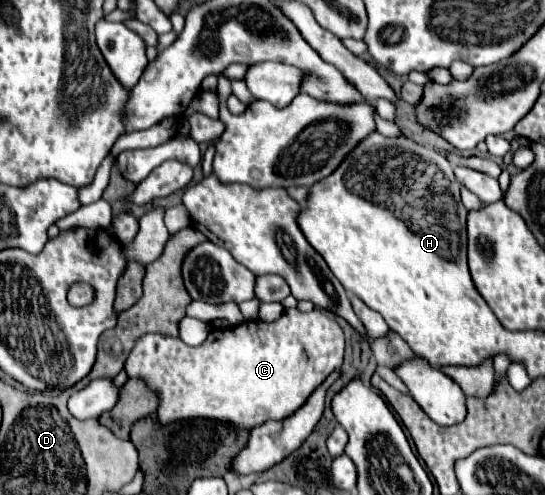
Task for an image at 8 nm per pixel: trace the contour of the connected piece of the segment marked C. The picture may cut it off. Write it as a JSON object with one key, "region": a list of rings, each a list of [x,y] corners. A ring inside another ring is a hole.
{"region":[[[287,309],[287,313],[273,323],[245,321],[233,329],[215,329],[199,347],[189,347],[177,337],[147,333],[137,339],[123,369],[127,371],[127,377],[145,381],[151,393],[159,397],[159,425],[183,419],[213,419],[229,423],[233,429],[241,427],[251,431],[255,425],[263,425],[265,421],[283,421],[283,417],[291,417],[309,399],[309,395],[341,367],[343,351],[343,331],[323,311],[313,309],[309,313],[299,313],[297,309]]]}

